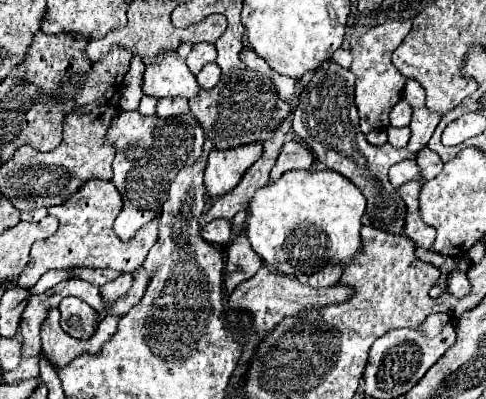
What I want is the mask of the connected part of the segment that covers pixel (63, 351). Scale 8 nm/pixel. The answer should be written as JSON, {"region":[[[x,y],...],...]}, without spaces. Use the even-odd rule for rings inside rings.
{"region":[[[50,309],[46,321],[42,323],[40,336],[42,344],[42,357],[50,361],[50,365],[64,367],[72,363],[80,353],[98,353],[102,345],[116,333],[116,327],[104,329],[100,327],[98,333],[90,341],[78,341],[62,331],[60,327],[60,311]]]}

